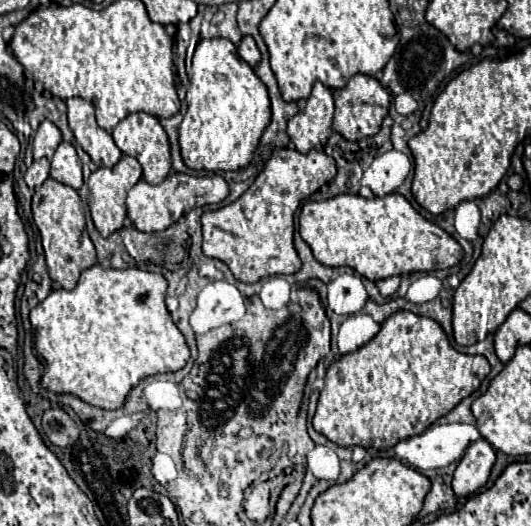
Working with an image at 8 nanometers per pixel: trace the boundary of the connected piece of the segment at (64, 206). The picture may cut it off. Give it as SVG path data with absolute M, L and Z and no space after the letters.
M49 177L33 195L33 221L39 227L43 239L51 279L57 281L65 291L71 291L81 275L81 265L83 269L89 269L97 263L95 247L85 229L85 215L79 193Z

